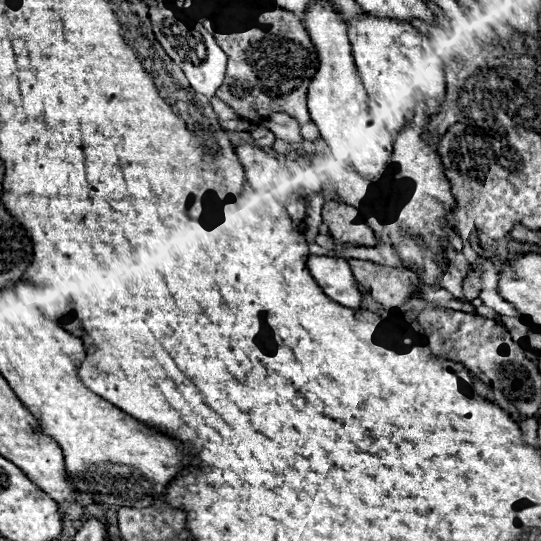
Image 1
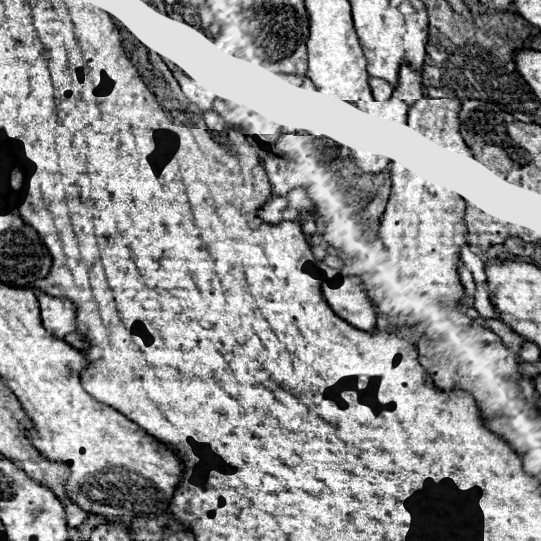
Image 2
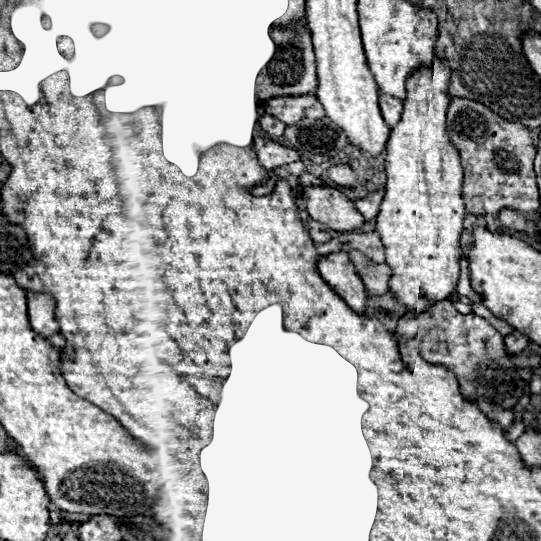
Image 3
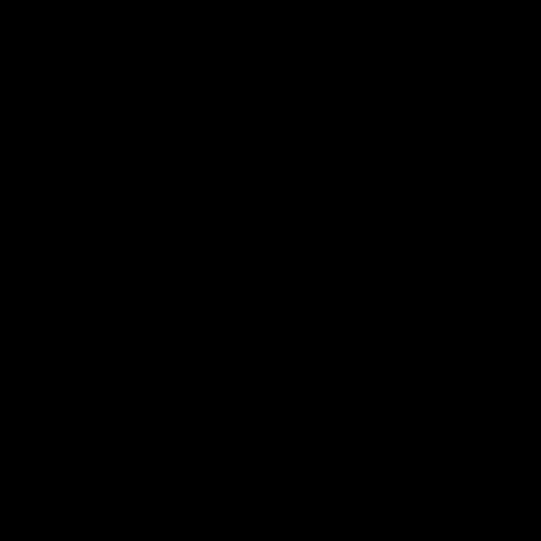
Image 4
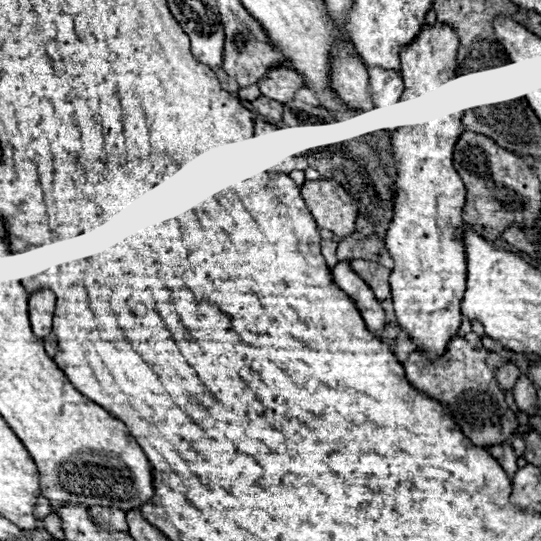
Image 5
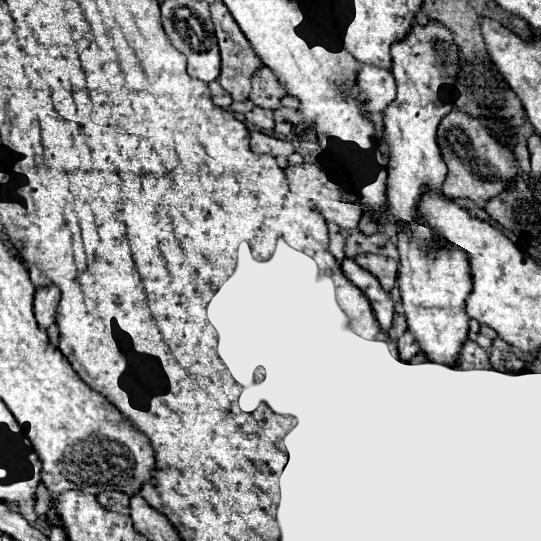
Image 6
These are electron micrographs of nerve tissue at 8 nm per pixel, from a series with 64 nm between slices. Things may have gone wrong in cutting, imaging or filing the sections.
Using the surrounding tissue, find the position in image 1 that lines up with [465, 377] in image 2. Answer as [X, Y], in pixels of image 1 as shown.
[458, 354]

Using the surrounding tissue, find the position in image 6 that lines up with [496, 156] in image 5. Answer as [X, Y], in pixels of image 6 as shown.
[479, 133]

